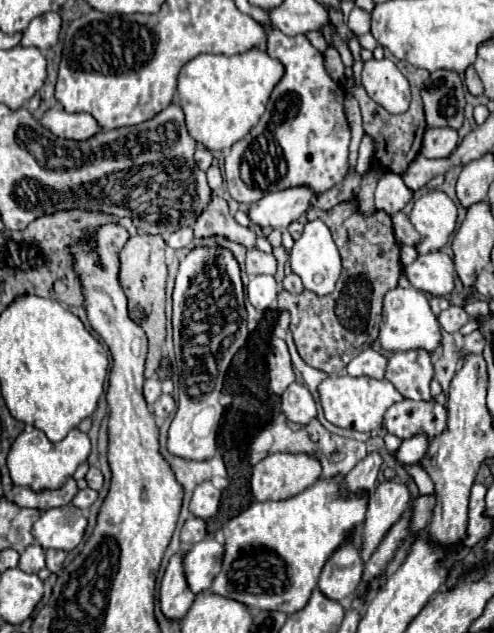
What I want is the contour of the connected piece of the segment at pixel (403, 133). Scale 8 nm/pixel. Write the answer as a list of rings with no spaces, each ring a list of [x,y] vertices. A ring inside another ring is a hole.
[[[398,61],[396,63],[398,67],[406,69],[406,79],[410,81],[412,85],[412,103],[410,103],[410,109],[408,113],[402,113],[402,115],[390,115],[388,111],[384,111],[378,103],[374,103],[372,99],[368,99],[368,93],[364,93],[364,87],[354,87],[352,79],[348,79],[346,83],[346,91],[352,93],[358,103],[360,103],[360,111],[362,111],[362,121],[364,121],[364,131],[374,139],[376,143],[376,151],[374,151],[374,157],[372,157],[372,167],[374,169],[384,169],[388,173],[396,173],[396,175],[402,175],[406,173],[408,165],[416,159],[416,155],[420,153],[422,149],[422,135],[426,131],[426,119],[424,119],[424,109],[422,109],[422,99],[420,99],[420,89],[422,89],[422,83],[424,79],[430,77],[430,73],[426,69],[416,69],[412,67],[408,61]]]

